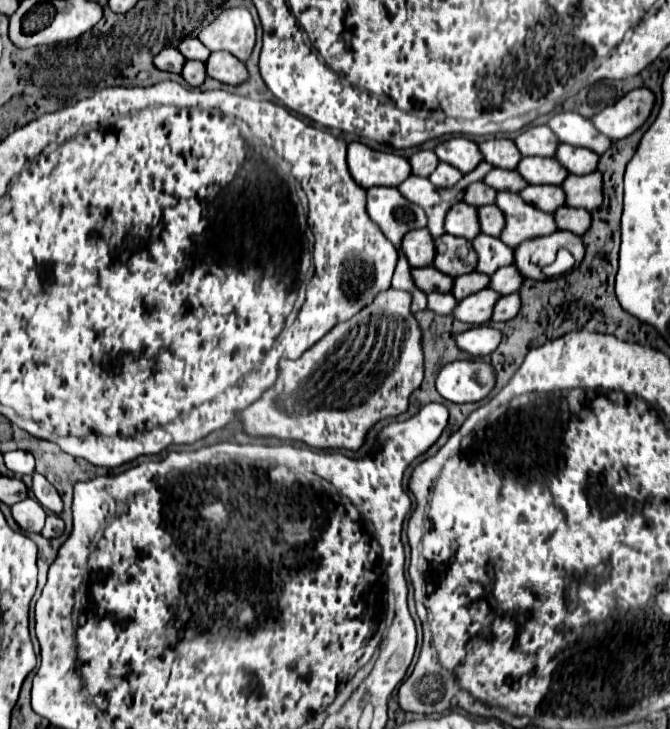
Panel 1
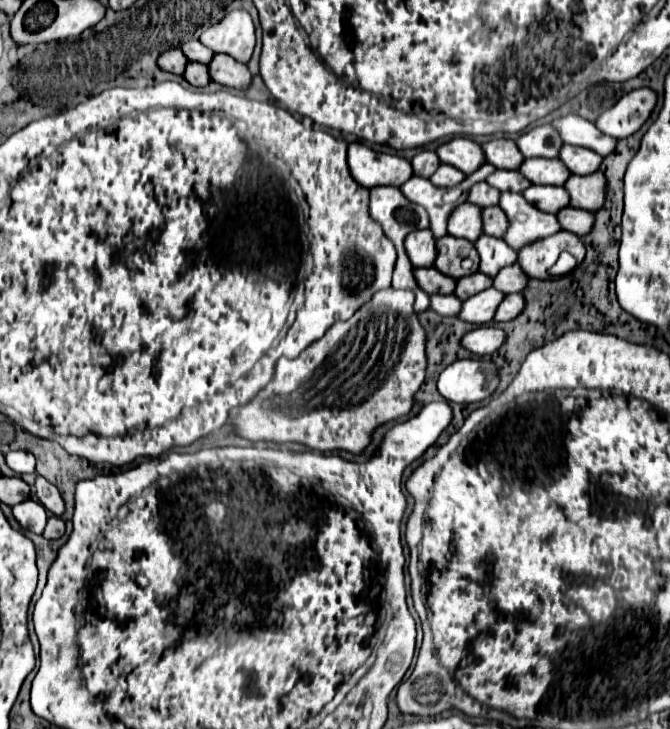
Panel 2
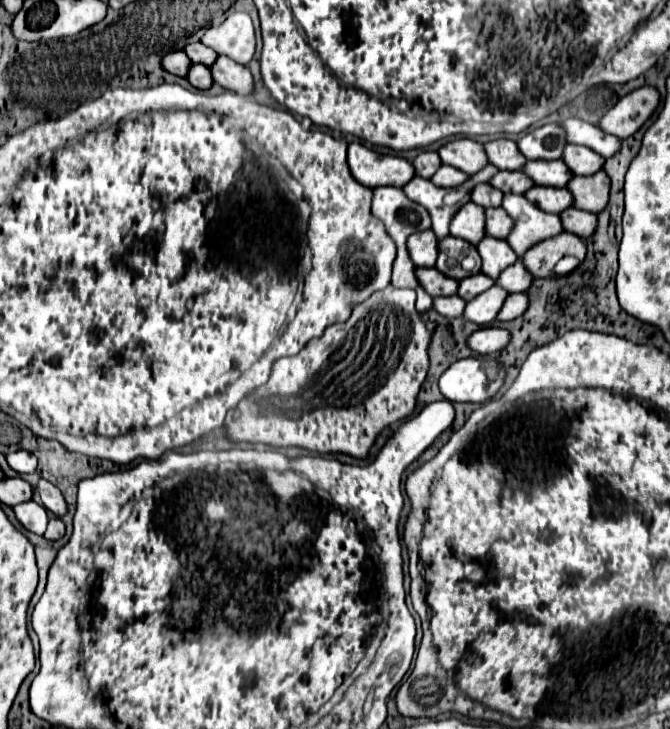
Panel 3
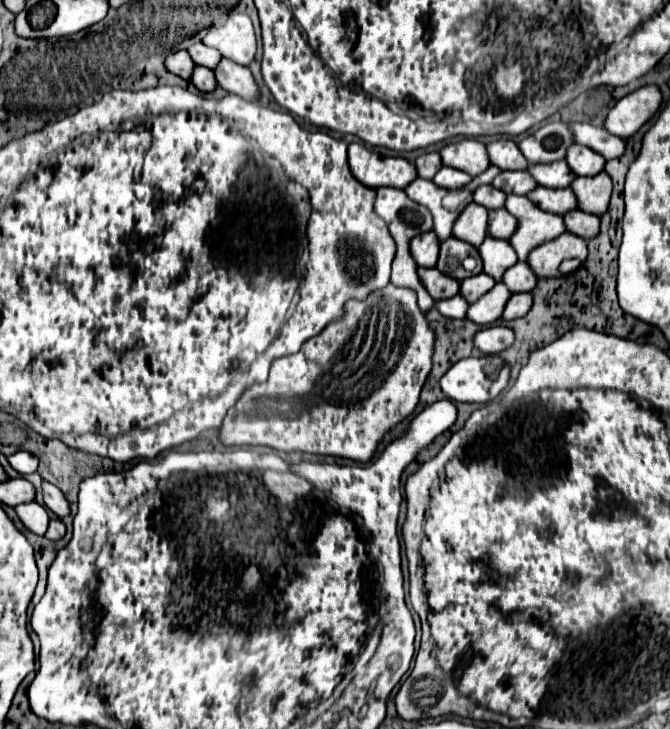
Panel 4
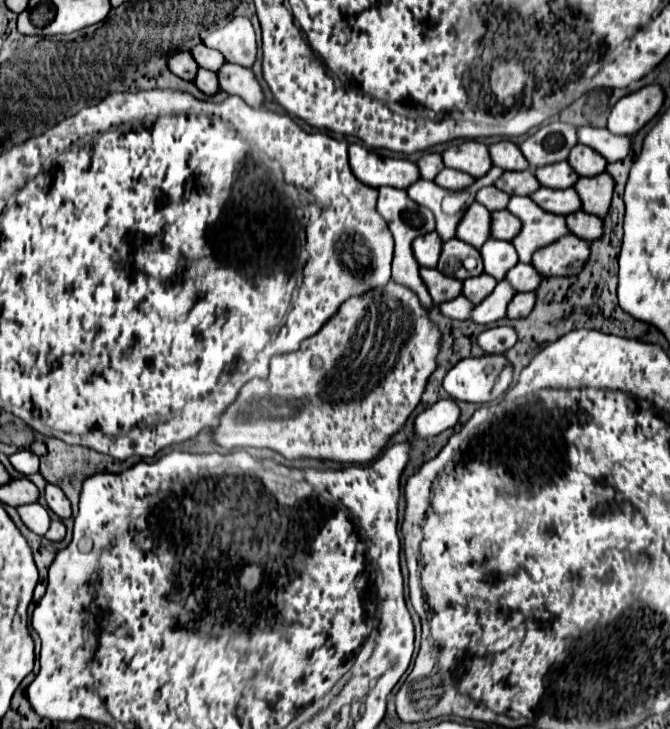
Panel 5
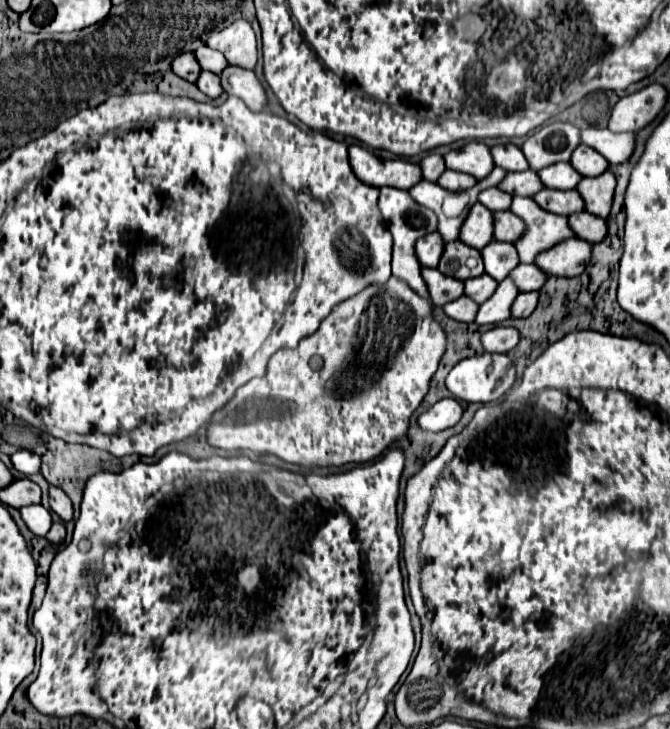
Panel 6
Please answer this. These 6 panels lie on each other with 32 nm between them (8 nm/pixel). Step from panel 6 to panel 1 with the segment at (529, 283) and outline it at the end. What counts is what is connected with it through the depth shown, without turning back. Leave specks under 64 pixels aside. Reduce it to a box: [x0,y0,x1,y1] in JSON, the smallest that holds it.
[490,266,524,294]

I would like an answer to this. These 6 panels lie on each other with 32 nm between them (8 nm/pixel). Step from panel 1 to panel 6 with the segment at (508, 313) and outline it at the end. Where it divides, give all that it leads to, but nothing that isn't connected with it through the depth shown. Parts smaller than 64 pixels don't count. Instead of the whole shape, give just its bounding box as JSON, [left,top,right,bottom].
[512,292,540,318]

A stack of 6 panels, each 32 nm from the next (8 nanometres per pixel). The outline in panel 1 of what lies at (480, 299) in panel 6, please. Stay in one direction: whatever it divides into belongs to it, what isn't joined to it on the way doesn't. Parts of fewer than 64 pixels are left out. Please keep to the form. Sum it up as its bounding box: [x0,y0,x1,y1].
[452,272,490,300]

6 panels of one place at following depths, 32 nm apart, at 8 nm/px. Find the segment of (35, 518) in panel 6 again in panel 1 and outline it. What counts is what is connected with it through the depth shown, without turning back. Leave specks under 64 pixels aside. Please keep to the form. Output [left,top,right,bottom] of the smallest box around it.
[12,498,46,532]

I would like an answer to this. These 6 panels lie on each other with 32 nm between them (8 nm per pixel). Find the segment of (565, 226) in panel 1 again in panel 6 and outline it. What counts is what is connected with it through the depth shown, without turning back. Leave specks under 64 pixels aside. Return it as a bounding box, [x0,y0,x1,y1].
[568,212,608,244]

